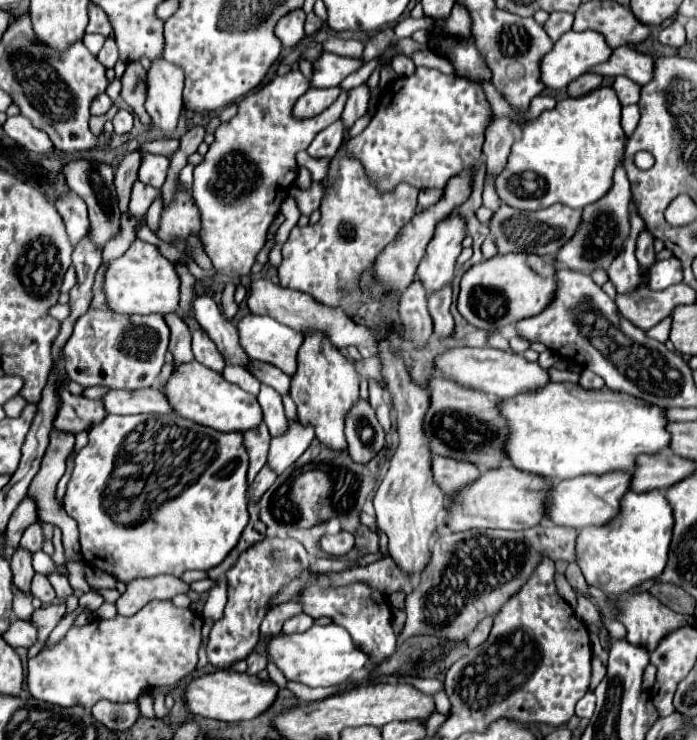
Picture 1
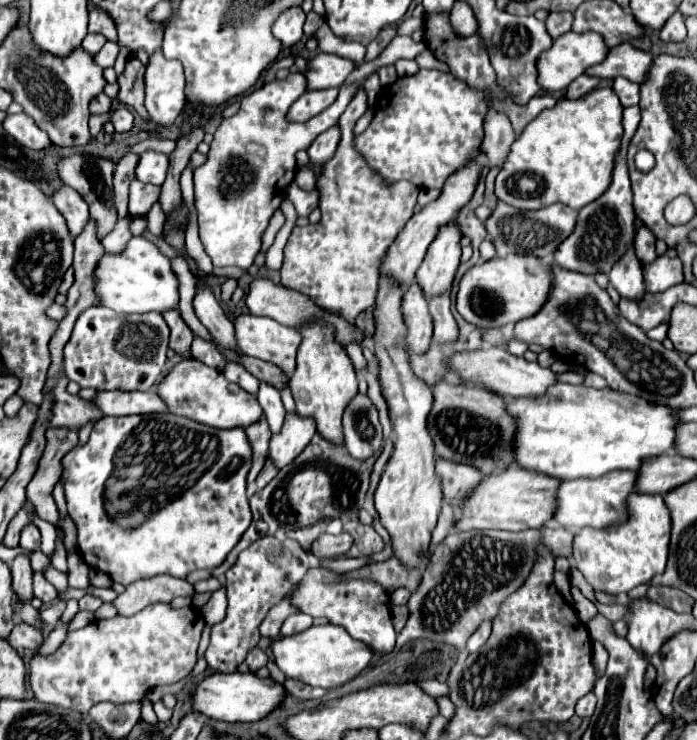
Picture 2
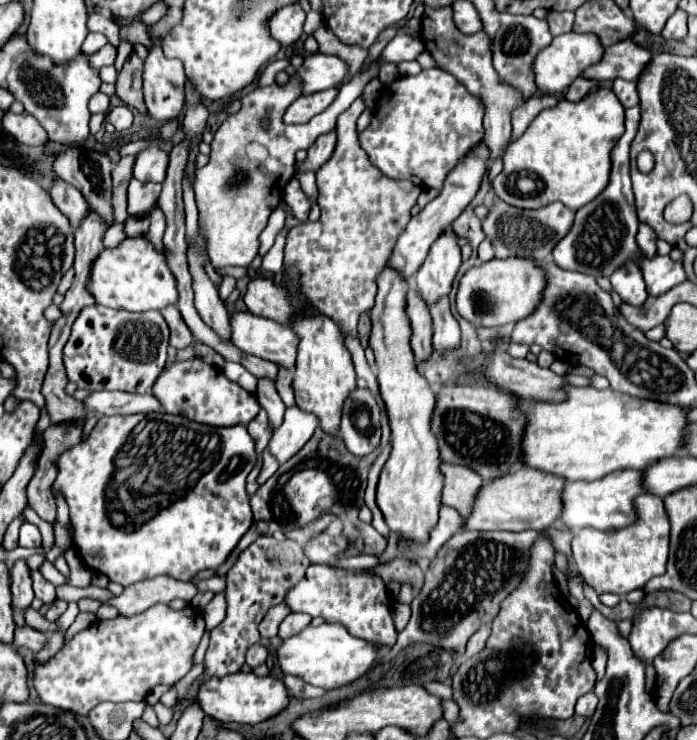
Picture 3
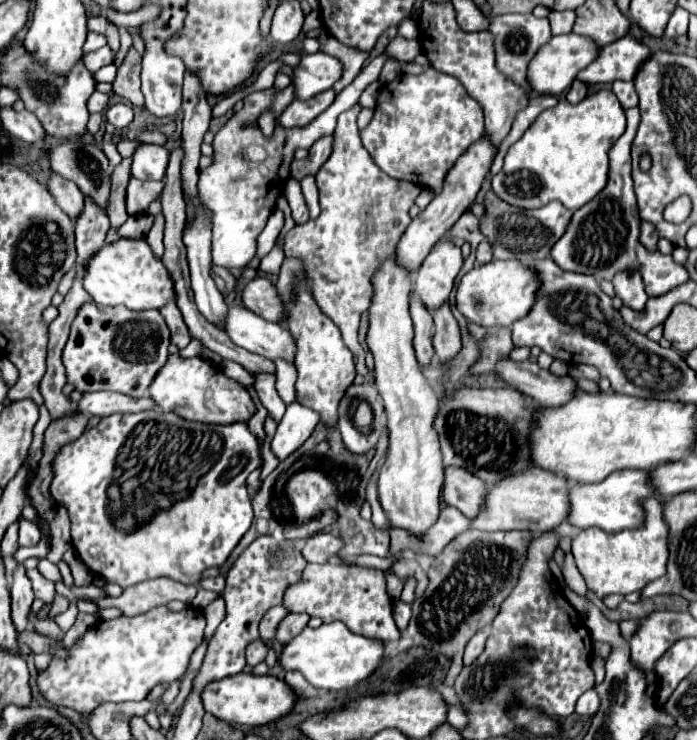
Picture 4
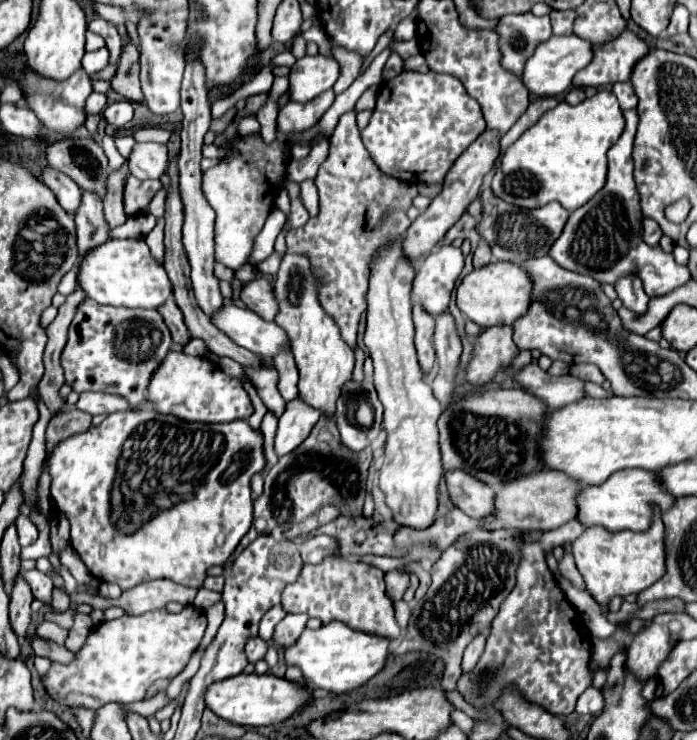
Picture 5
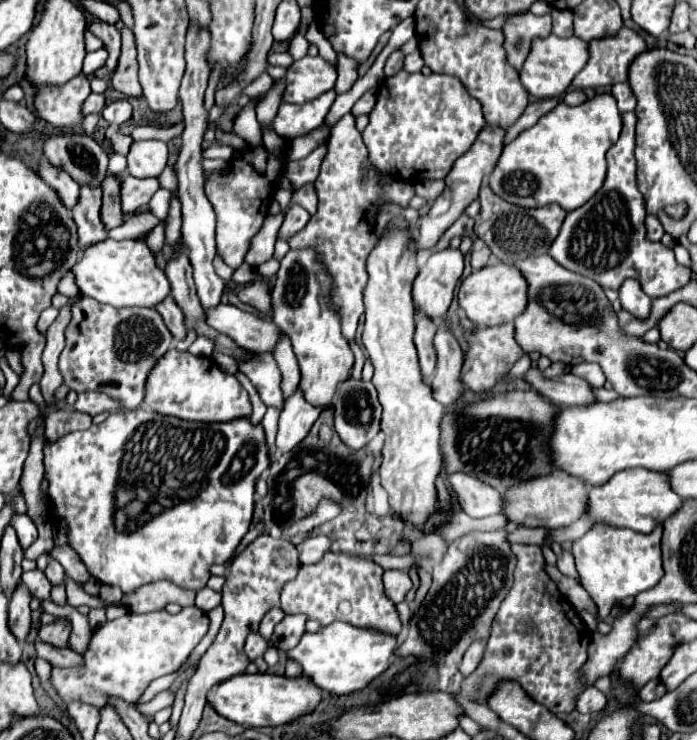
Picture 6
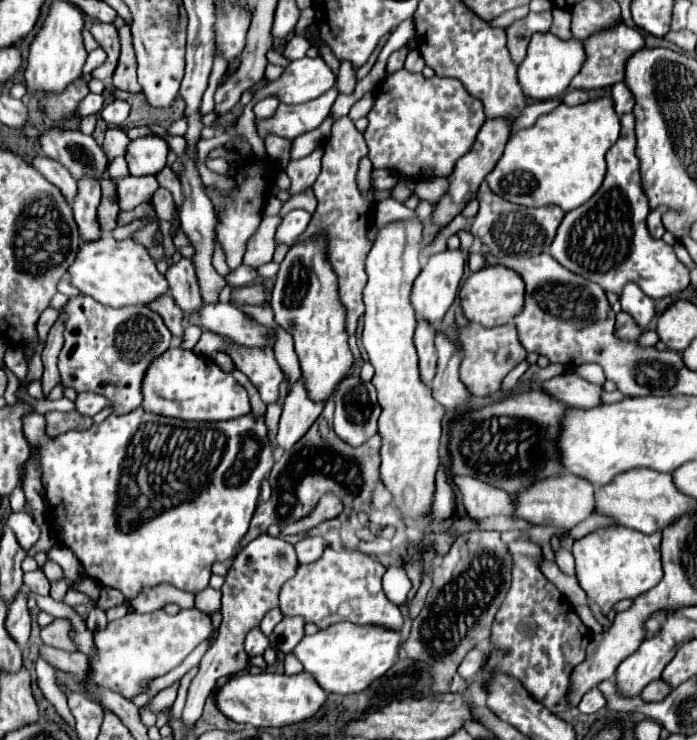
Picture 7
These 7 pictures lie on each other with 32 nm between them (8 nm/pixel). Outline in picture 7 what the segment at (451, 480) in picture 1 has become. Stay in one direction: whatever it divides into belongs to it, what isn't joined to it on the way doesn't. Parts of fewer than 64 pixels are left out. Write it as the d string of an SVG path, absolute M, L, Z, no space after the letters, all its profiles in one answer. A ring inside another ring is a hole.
M456 474L450 480L454 488L460 492L462 504L470 518L482 520L496 514L512 516L512 496L508 496L508 492L492 488L490 484L484 484L482 480L474 480L472 476Z

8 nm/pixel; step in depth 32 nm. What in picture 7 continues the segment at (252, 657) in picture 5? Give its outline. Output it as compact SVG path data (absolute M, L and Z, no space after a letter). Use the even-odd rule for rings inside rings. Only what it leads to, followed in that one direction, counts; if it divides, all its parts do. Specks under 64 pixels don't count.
M258 628L248 632L248 636L246 636L246 654L248 656L262 656L268 646L270 646L268 638Z

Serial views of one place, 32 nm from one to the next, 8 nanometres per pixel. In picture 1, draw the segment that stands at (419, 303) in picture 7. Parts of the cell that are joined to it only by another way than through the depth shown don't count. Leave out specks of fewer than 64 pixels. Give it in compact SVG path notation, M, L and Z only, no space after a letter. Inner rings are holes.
M456 210L448 218L436 224L436 232L426 246L426 254L420 260L418 276L426 292L436 292L444 284L452 282L456 258L462 252L462 240L466 238L466 220Z

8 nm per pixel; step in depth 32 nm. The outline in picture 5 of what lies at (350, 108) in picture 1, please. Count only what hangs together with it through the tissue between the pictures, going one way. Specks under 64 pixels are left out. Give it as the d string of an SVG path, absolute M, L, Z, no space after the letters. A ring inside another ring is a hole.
M356 110L340 116L330 136L330 156L320 166L314 182L320 194L320 214L286 234L286 252L308 256L322 308L340 326L344 342L356 350L358 322L366 312L372 258L384 244L398 240L408 230L410 220L406 212L418 196L418 188L416 184L386 176L372 162L360 140Z

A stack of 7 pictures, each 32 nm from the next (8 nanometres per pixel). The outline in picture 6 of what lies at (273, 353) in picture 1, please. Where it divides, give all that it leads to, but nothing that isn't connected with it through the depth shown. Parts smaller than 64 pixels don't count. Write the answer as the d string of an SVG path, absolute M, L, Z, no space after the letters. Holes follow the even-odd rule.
M232 304L212 308L212 312L206 312L206 320L212 328L230 336L236 344L250 352L272 354L284 334L274 322L266 322Z

